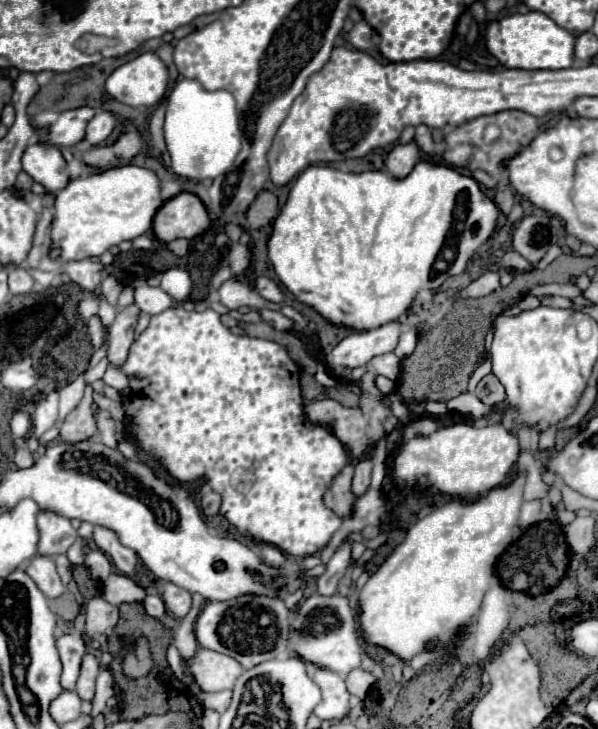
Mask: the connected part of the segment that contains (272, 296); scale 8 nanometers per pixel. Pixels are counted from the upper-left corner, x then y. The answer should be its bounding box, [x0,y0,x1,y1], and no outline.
[255,277,285,303]

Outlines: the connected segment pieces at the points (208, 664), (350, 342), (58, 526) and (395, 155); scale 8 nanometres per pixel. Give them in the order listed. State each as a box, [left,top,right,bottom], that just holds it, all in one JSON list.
[[193,649,243,691],[329,323,399,371],[37,511,77,555],[385,141,421,177]]

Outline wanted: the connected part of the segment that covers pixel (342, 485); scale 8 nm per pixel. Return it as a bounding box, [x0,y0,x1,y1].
[323,463,353,517]

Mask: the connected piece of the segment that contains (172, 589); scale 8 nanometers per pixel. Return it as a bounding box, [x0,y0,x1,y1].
[163,583,191,617]

